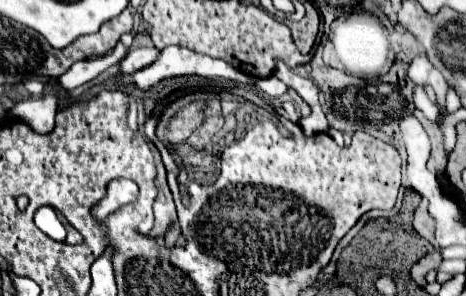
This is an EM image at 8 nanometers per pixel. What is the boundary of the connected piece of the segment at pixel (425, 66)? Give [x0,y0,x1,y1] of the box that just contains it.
[408,54,449,110]

